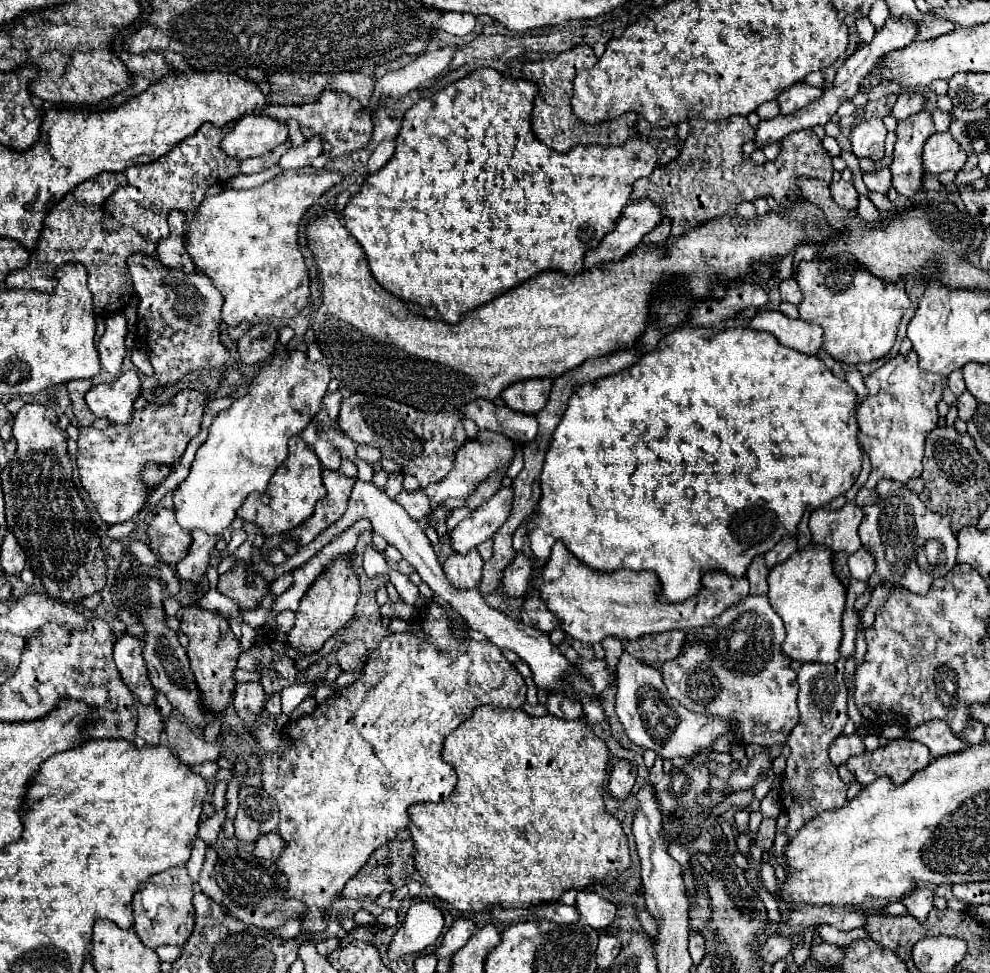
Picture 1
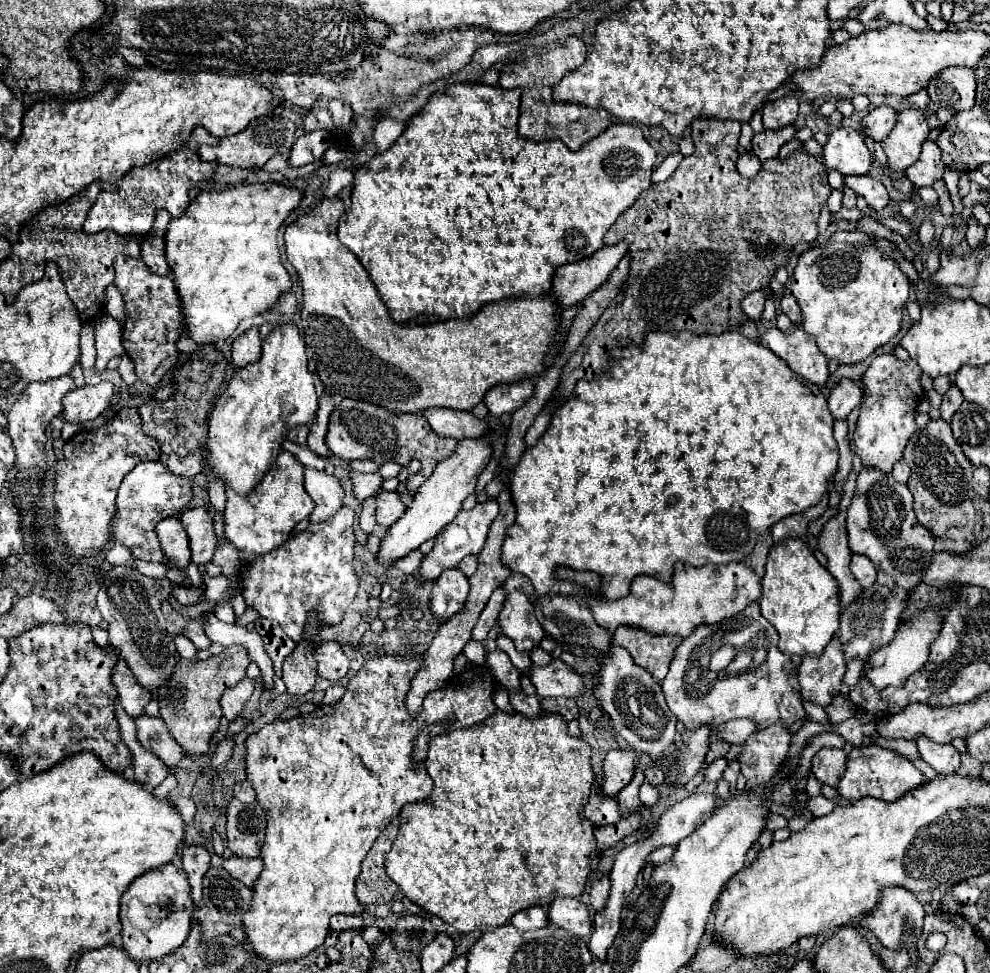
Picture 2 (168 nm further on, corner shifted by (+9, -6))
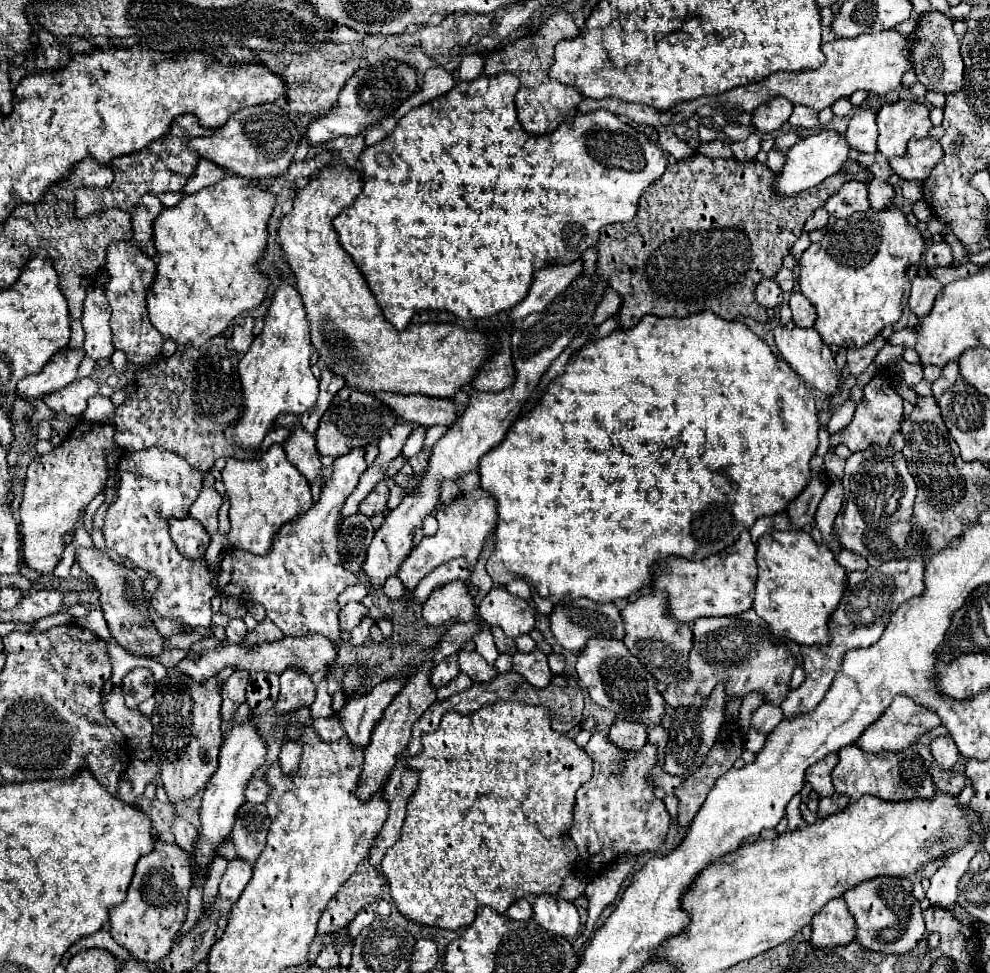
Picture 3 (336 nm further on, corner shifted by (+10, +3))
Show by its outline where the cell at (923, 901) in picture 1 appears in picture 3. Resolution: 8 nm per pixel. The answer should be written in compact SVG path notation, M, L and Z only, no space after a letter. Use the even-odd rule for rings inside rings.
M871 878L847 890L847 894L843 894L843 900L851 916L855 918L855 940L865 950L907 954L923 940L925 922L921 916L919 900L913 896L913 884L909 882L909 878Z

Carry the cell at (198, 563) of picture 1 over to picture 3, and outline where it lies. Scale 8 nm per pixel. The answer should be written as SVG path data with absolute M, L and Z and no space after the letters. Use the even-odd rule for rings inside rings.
M203 488L193 502L189 516L199 520L209 534L217 532L217 510L221 506L221 496L215 488Z

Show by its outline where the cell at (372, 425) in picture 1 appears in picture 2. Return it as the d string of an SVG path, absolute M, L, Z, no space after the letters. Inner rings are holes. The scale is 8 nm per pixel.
M348 399L348 401L342 401L330 415L326 445L338 459L346 459L346 461L354 461L354 459L374 461L374 457L392 457L392 461L400 463L402 467L408 467L412 459L418 459L422 463L420 471L410 473L406 481L408 493L414 495L418 487L432 475L436 465L456 451L458 441L452 437L436 435L420 413L398 415L374 403Z

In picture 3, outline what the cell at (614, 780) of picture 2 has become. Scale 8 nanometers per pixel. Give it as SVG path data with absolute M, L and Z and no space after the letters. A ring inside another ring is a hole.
M615 720L609 728L609 740L623 750L641 750L647 744L647 728L637 722Z

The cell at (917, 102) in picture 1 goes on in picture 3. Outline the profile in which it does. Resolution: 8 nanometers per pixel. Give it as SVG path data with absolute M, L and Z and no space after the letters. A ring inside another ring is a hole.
M857 110L857 114L851 118L845 140L853 150L859 150L863 154L877 152L877 124L875 124L875 112L873 110Z

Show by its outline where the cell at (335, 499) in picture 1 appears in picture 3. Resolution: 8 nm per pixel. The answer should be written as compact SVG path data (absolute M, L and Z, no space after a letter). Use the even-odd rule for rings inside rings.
M301 426L293 428L289 438L283 442L283 450L287 454L287 460L309 480L321 478L321 462L315 448L315 436L307 434Z

